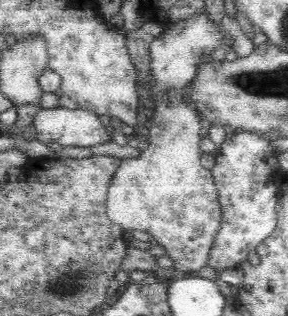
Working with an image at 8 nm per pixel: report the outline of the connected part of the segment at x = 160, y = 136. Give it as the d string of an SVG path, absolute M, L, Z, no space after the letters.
M169 89L169 91L163 91L163 93L157 93L154 100L154 116L151 119L152 127L150 128L150 138L147 147L141 151L138 157L122 158L121 165L117 168L114 176L111 180L111 185L109 185L109 191L107 193L106 199L106 212L107 217L113 222L119 225L122 231L132 231L137 229L137 231L145 231L149 235L153 236L154 243L161 245L165 249L167 257L173 260L173 266L181 275L195 275L197 271L207 267L209 261L209 251L215 243L215 235L221 227L221 204L219 204L218 190L215 186L215 180L213 179L213 174L211 171L207 170L205 167L201 166L199 159L203 152L199 148L199 143L201 143L201 138L203 137L207 125L204 123L200 113L194 108L192 101L188 99L186 95L186 89L181 89L181 91L176 91L176 89Z

